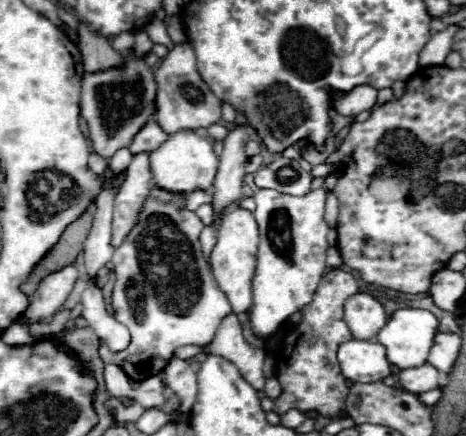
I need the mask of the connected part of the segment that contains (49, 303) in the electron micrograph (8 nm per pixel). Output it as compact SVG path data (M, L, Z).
M68 264L62 270L48 274L40 282L38 290L32 294L30 306L24 312L28 322L38 322L38 320L54 316L66 302L76 280L78 280L78 270L74 264Z

